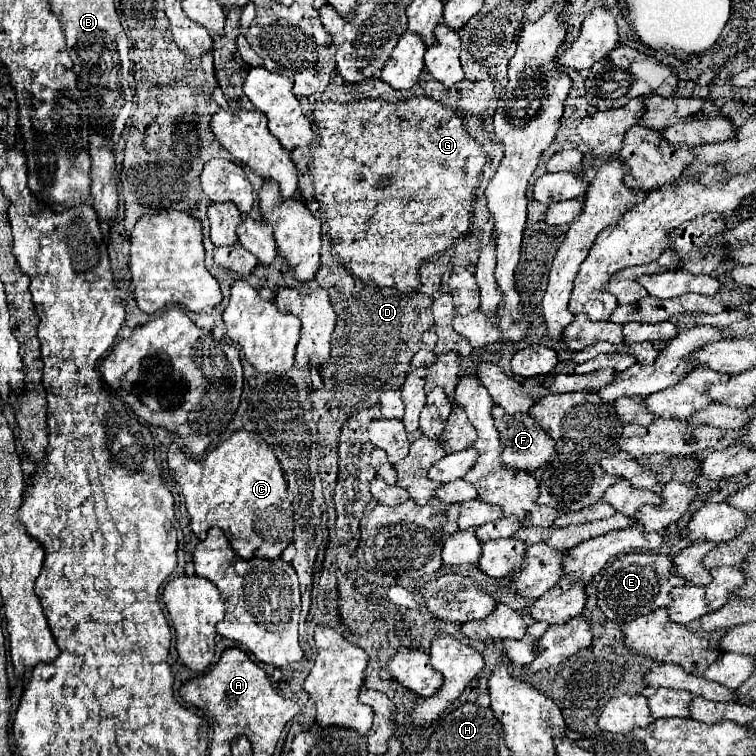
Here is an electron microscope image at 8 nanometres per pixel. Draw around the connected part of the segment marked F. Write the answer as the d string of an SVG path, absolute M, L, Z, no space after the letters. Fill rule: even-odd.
M493 406L491 408L491 416L495 420L495 426L501 434L501 442L503 442L503 462L509 468L517 468L517 470L525 470L525 472L533 472L541 466L545 466L547 462L551 462L551 458L555 456L555 448L553 448L553 440L549 440L549 436L545 434L545 430L525 412L517 412L517 414L507 414L501 406Z

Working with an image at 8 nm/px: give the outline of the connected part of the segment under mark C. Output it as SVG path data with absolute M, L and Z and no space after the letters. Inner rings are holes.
M233 432L227 440L223 440L215 450L211 450L203 460L187 458L181 452L177 442L169 446L167 462L173 478L181 484L181 490L187 500L187 510L191 516L191 528L199 540L205 540L209 528L219 526L227 528L227 536L233 540L239 536L237 542L249 538L251 540L251 558L277 558L281 556L283 548L293 538L293 520L291 520L291 498L287 492L287 482L283 478L283 470L275 460L271 448L253 432Z

